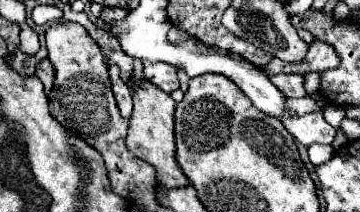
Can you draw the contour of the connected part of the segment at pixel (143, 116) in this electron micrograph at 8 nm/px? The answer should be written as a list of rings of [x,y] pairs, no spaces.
[[[134,79],[128,81],[130,85],[134,85],[136,89],[132,89],[132,97],[134,97],[134,111],[130,117],[130,127],[128,127],[128,139],[126,145],[128,149],[144,159],[146,163],[150,163],[156,169],[156,179],[160,185],[164,187],[186,187],[190,185],[190,181],[186,179],[186,175],[182,173],[182,169],[178,167],[176,159],[174,159],[174,149],[176,149],[176,137],[174,137],[174,99],[156,89],[152,83],[148,81],[140,81],[136,83]]]

